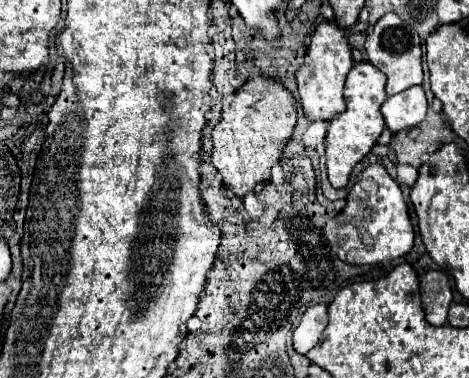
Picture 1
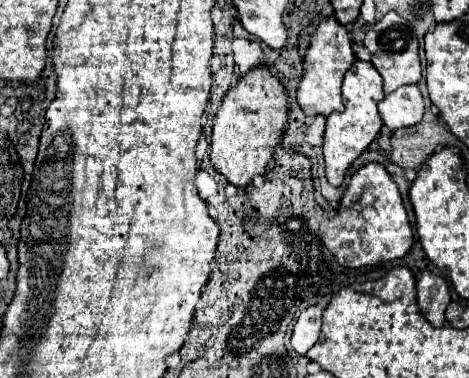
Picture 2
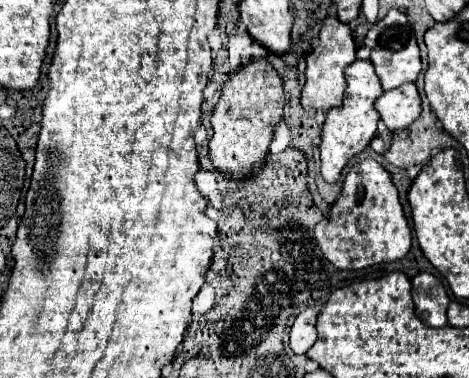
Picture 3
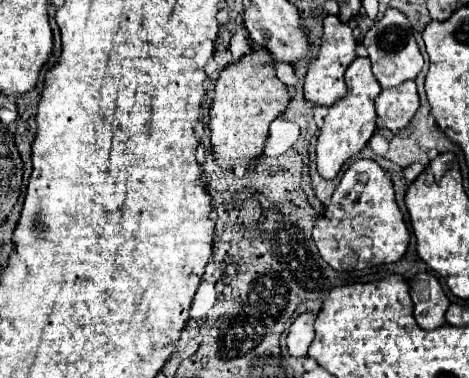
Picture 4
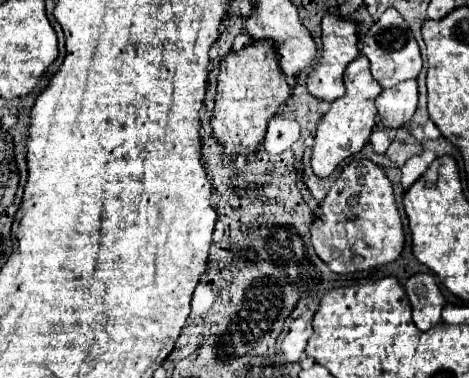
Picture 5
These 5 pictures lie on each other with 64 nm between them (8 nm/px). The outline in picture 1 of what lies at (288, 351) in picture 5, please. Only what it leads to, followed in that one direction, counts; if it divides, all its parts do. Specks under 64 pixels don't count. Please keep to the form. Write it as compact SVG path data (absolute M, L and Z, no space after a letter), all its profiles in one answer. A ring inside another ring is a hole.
M314 304L314 306L310 306L302 314L302 320L300 320L298 328L294 330L294 350L298 354L306 354L308 350L312 350L318 344L326 324L328 324L326 304Z

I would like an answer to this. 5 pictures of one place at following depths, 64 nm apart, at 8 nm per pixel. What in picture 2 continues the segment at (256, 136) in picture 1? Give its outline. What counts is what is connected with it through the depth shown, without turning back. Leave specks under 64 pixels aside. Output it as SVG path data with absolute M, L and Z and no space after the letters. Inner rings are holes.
M258 64L226 92L212 126L210 160L214 168L234 186L246 186L256 174L264 174L272 160L278 138L284 136L288 124L288 96L268 66Z

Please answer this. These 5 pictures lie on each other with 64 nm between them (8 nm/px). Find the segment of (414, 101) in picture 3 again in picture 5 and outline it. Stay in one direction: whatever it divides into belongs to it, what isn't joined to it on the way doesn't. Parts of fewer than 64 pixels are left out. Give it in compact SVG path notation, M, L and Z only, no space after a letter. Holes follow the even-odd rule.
M404 80L394 88L382 90L376 98L376 108L382 118L382 124L388 128L400 128L408 122L418 106L418 88L416 80Z

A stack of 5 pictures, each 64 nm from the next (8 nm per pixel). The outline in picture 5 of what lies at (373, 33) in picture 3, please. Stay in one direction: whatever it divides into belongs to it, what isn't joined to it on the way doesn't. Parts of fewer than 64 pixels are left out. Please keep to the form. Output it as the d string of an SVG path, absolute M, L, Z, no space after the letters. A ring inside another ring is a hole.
M388 8L380 16L380 20L366 32L366 36L362 40L362 54L370 60L372 76L382 88L392 88L408 78L416 78L418 72L422 70L418 42L412 36L408 24L404 22L404 18L398 14L396 8Z

